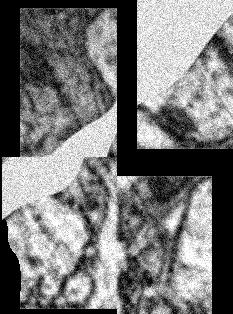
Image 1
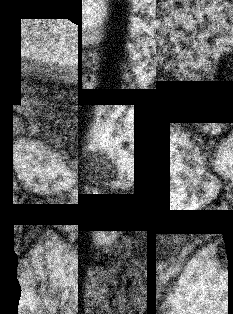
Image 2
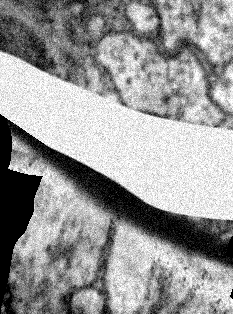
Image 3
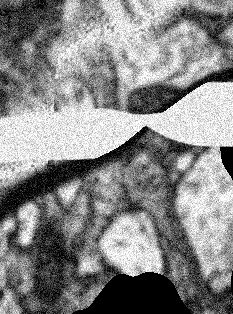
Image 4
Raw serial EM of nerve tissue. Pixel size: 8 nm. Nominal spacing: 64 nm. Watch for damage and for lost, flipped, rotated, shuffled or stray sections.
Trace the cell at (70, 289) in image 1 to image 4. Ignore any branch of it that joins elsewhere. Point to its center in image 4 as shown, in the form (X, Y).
(28, 212)

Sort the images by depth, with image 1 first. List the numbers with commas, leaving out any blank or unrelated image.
1, 2, 3, 4

